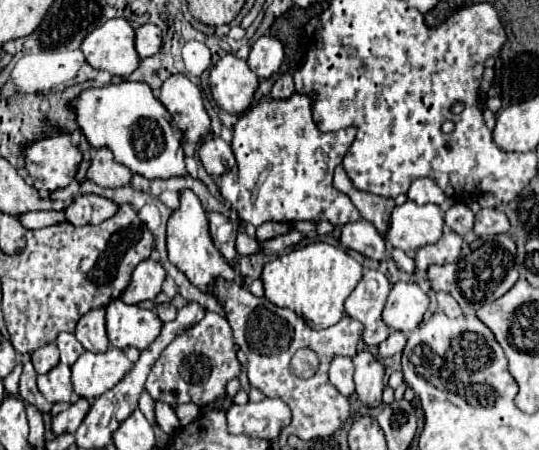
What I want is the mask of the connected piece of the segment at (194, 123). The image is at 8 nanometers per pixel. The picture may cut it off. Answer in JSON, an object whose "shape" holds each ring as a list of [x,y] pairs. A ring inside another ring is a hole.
{"shape":[[[175,74],[161,86],[159,100],[171,112],[173,122],[183,132],[181,144],[185,156],[193,156],[201,138],[211,130],[211,118],[205,112],[201,90],[185,74]]]}

